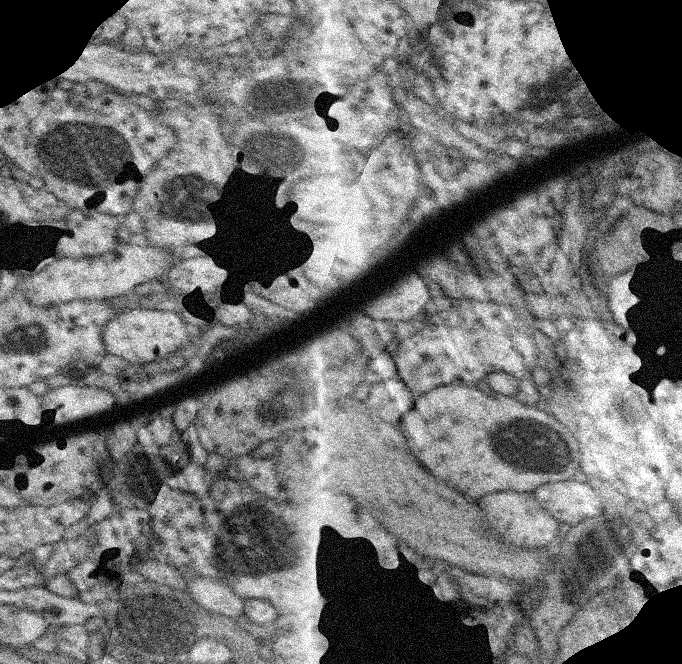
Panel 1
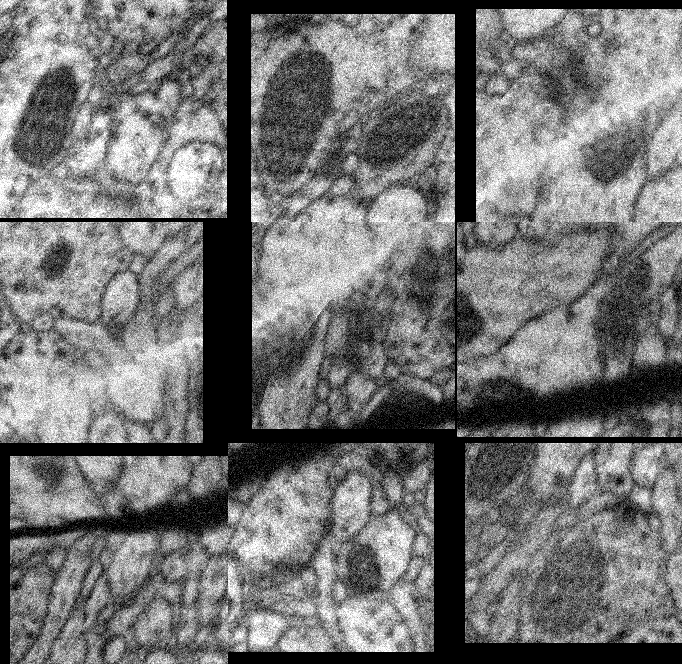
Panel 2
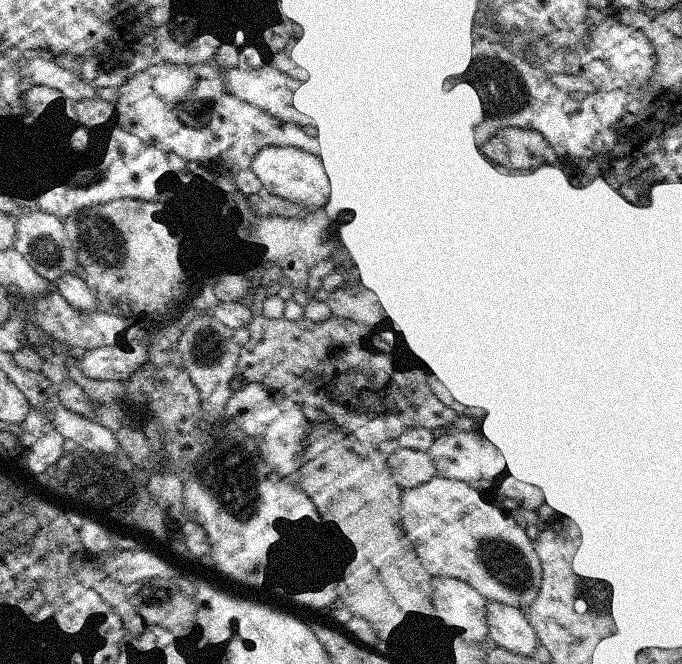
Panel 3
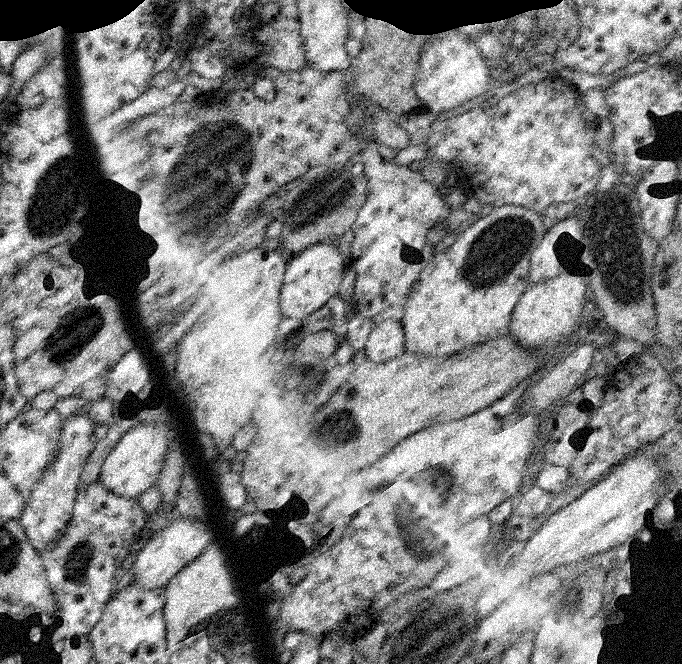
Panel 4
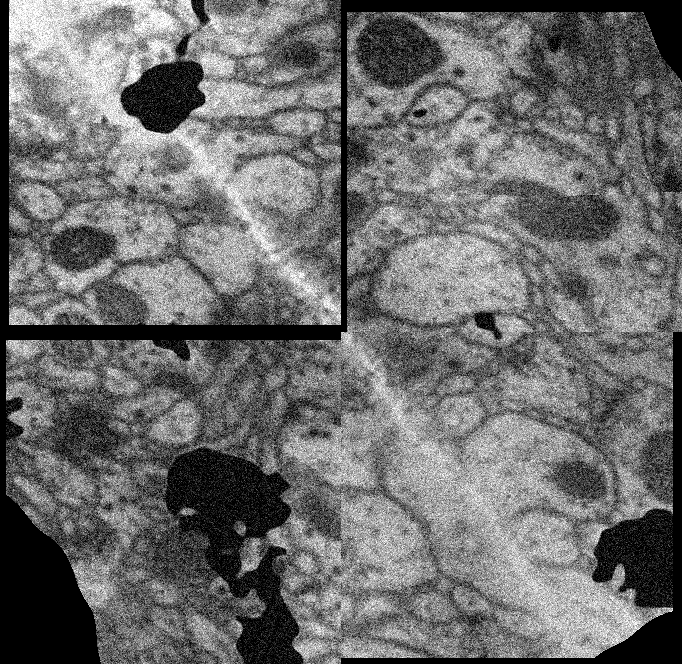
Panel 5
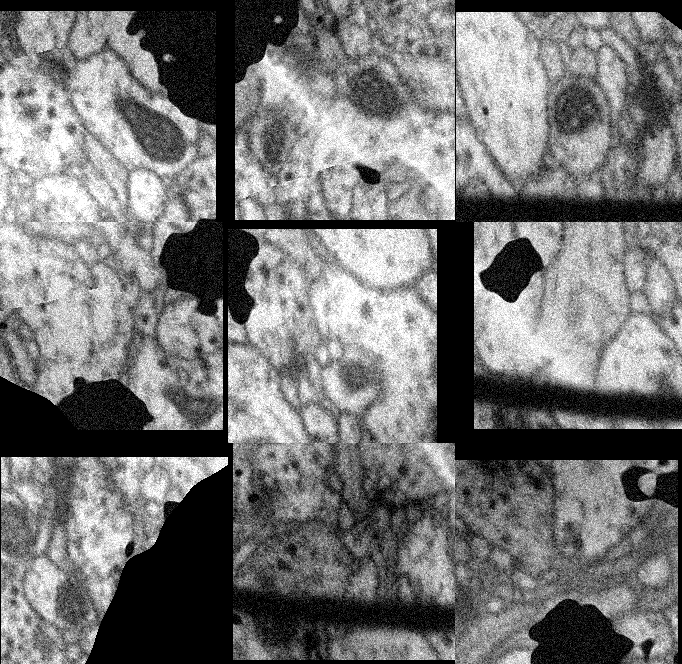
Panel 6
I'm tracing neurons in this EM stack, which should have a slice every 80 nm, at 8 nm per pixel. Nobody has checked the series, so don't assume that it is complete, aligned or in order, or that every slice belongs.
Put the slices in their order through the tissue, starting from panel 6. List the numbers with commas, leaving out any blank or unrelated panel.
6, 5, 3, 1, 4, 2

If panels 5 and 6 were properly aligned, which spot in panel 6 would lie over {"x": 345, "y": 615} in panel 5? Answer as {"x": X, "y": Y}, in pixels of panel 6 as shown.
{"x": 476, "y": 186}

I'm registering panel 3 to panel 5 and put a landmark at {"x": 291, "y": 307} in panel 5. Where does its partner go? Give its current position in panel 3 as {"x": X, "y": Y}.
{"x": 262, "y": 290}

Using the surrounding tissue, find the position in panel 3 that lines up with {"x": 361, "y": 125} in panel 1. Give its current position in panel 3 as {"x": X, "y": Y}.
{"x": 573, "y": 130}

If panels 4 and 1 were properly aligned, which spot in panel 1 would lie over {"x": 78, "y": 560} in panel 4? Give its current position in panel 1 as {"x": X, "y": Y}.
{"x": 16, "y": 340}

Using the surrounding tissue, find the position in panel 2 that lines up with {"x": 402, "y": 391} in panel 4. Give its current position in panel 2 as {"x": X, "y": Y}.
{"x": 518, "y": 272}

